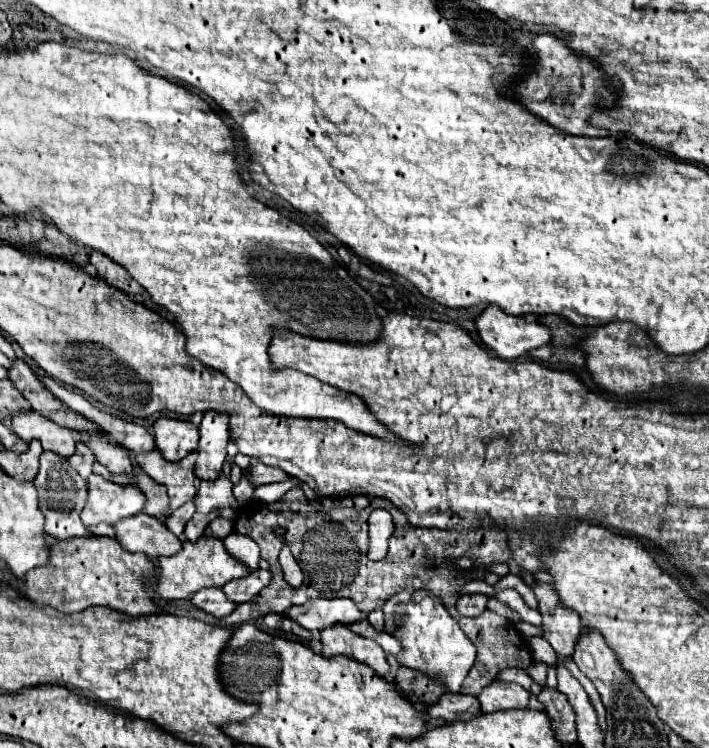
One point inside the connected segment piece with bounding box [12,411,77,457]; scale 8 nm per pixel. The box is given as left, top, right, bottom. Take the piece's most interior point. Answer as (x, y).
(31, 425)

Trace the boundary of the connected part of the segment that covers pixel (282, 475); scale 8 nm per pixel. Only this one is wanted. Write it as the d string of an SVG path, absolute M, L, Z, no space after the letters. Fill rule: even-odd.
M253 459L250 466L250 481L254 486L264 485L268 483L283 482L288 479L288 475L278 467L271 467L260 461Z

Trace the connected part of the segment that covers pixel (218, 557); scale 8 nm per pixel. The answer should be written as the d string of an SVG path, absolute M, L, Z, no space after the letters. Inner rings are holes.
M200 537L200 541L186 541L184 549L172 557L160 557L160 573L158 573L158 593L164 599L186 599L204 587L224 587L228 581L238 577L248 577L250 569L232 557L222 539L218 537Z

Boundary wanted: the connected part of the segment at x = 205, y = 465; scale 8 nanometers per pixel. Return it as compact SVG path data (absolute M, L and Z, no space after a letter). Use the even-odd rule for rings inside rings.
M206 411L200 423L200 445L194 473L198 479L216 479L226 461L226 447L230 441L230 415Z

